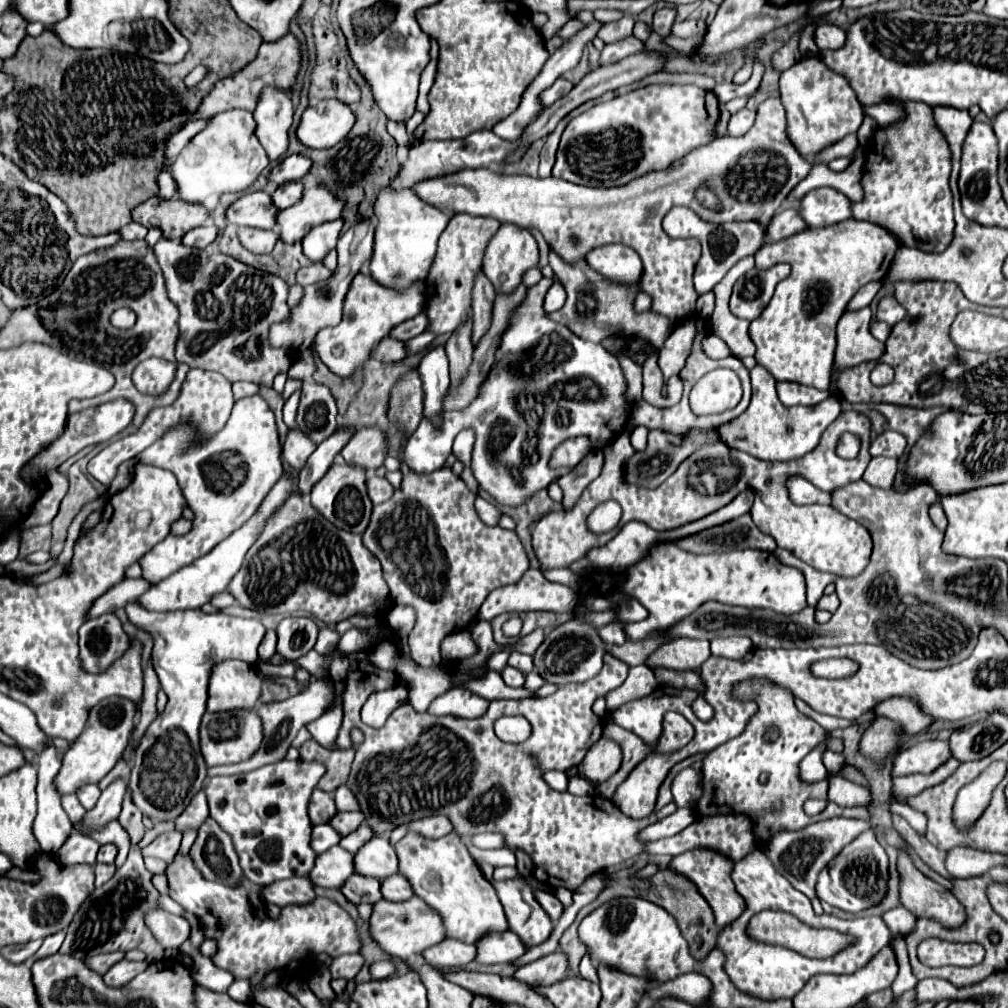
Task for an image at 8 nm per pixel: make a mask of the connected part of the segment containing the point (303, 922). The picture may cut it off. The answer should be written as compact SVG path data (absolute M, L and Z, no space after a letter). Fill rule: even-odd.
M177 855L167 867L167 879L171 889L169 895L185 911L199 917L205 937L217 939L213 963L231 971L235 979L249 977L251 985L255 985L265 973L285 969L293 957L299 957L303 969L307 969L309 963L305 957L311 957L311 953L331 953L331 957L339 957L343 953L359 951L355 921L329 899L317 897L309 905L287 905L281 909L277 919L271 919L265 915L265 903L259 897L259 887L247 879L243 879L237 889L207 881L193 867L193 861L183 855Z

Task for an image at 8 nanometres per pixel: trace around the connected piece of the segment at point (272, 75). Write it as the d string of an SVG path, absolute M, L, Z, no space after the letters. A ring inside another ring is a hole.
M287 33L283 39L279 39L275 43L263 43L257 59L253 59L249 65L245 65L245 69L233 73L233 77L219 79L215 83L215 87L201 99L197 113L193 113L193 117L189 117L189 121L185 121L185 125L199 121L199 119L209 119L209 117L213 117L221 111L229 111L229 109L253 111L257 105L257 97L265 85L277 85L283 89L289 89L293 85L297 69L299 69L299 57L301 57L299 55L299 41L291 33Z

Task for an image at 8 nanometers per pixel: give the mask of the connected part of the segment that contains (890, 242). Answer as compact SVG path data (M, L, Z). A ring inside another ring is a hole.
M857 219L841 221L837 225L827 225L821 229L807 227L801 233L787 237L785 241L765 243L755 253L755 267L769 269L783 261L791 265L791 273L775 287L775 293L769 305L749 325L749 337L757 347L757 353L755 353L757 363L765 367L769 373L773 373L777 381L795 381L815 389L829 389L833 353L835 353L835 325L839 317L843 315L843 309L849 303L849 299L863 285L871 281L881 281L887 275L895 251L897 251L897 239L889 235L889 231L885 231L883 227L875 223L857 221Z

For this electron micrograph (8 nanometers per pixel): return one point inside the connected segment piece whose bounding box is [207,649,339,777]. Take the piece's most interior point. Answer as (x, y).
(281, 720)

